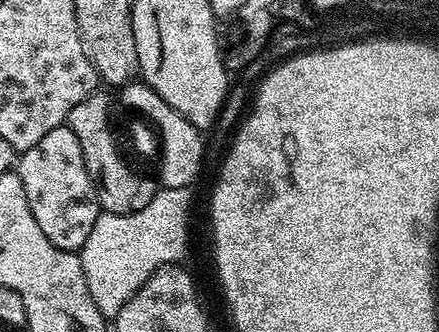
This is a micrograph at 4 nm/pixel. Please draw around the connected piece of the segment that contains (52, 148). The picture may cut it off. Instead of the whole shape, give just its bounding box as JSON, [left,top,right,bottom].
[16,124,100,251]

